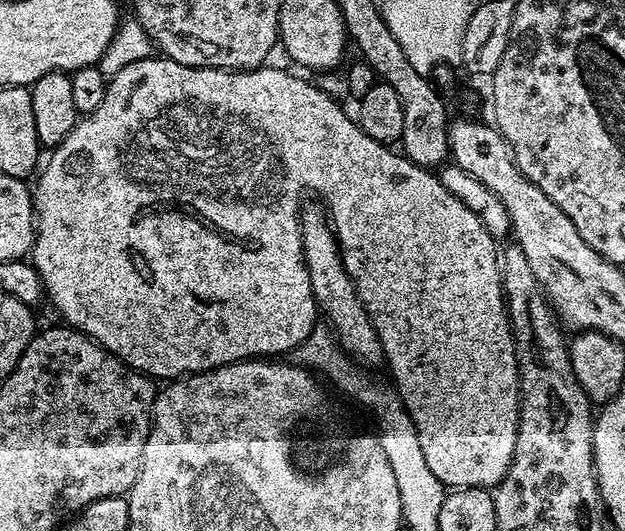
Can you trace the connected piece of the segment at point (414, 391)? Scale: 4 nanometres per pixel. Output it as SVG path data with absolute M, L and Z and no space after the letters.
M167 58L156 59L131 62L114 74L109 79L106 98L102 98L98 110L77 119L74 130L70 130L64 141L51 149L49 156L52 157L43 161L35 177L32 207L36 241L32 244L30 262L42 278L47 303L52 303L60 311L64 319L61 321L67 327L92 337L135 372L143 372L145 376L160 382L171 382L193 372L221 368L240 360L280 358L283 352L284 355L291 353L318 324L318 309L304 261L300 233L300 195L304 191L313 192L321 196L316 198L322 201L336 230L344 265L382 342L386 368L392 371L392 380L396 383L394 391L418 430L418 440L430 470L448 490L495 489L508 473L518 442L520 367L516 361L516 338L508 321L508 305L504 303L504 277L498 242L488 233L486 226L482 226L480 215L450 194L435 171L419 168L399 151L370 138L370 134L363 132L353 117L351 120L344 113L341 101L328 95L319 83L312 81L311 84L284 68L191 68Z

